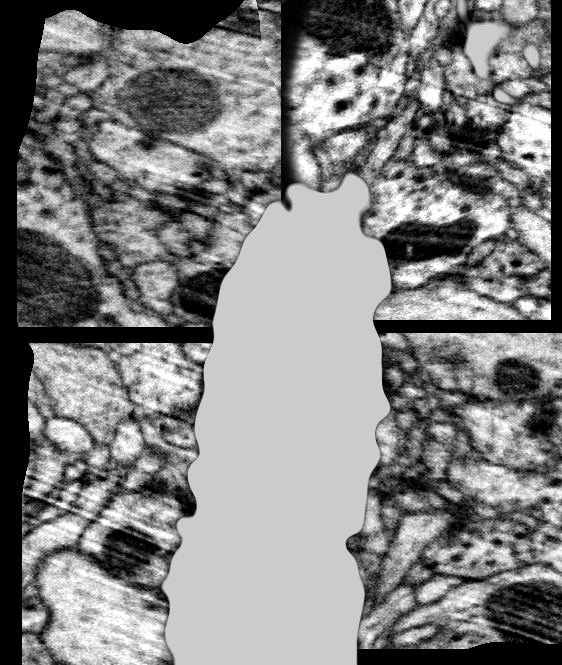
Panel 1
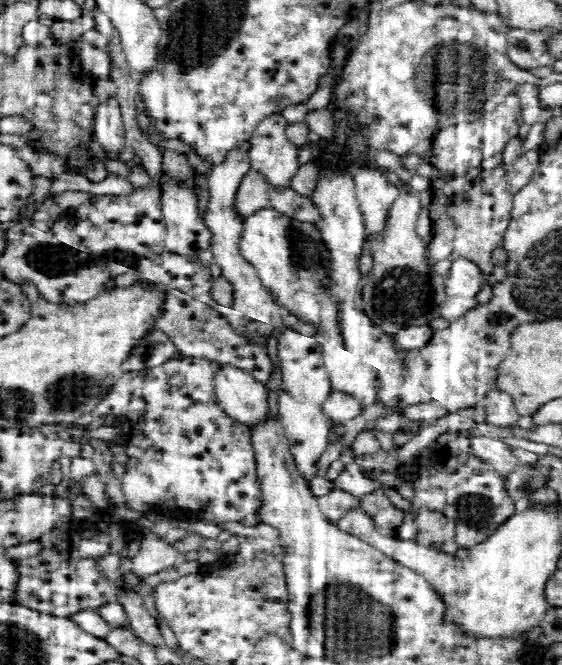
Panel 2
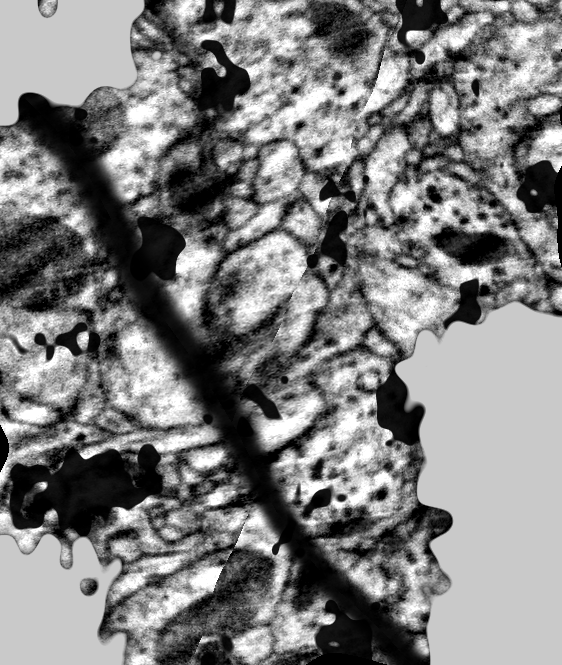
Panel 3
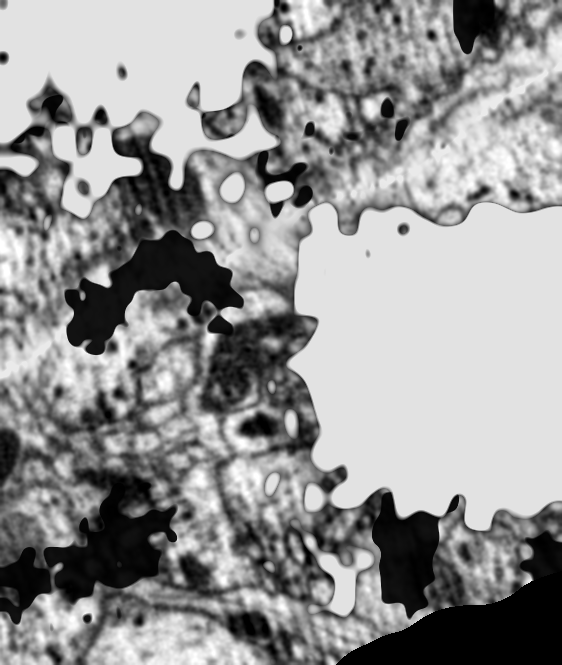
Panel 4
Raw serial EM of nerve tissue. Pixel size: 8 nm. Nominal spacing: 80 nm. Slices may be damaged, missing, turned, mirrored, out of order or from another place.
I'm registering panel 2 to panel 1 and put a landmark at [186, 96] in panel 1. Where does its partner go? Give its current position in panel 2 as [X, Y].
[443, 69]

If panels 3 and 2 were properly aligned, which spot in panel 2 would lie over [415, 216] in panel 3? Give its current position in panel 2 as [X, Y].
[144, 243]

